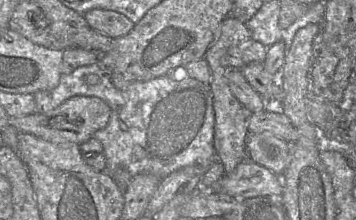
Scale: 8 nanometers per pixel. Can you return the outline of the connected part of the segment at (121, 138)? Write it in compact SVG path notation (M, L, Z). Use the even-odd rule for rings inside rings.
M98 62L88 66L78 67L71 74L61 75L58 86L51 91L54 108L74 96L89 96L102 99L111 109L108 124L96 131L92 138L80 145L82 153L104 153L107 172L117 168L125 168L132 177L138 174L153 174L164 179L172 172L185 166L198 164L209 167L217 160L214 147L215 111L213 94L210 84L188 76L184 67L178 67L176 74L168 74L147 81L133 81L125 89L117 88L107 71ZM90 74L100 77L97 84L89 85L86 78Z

